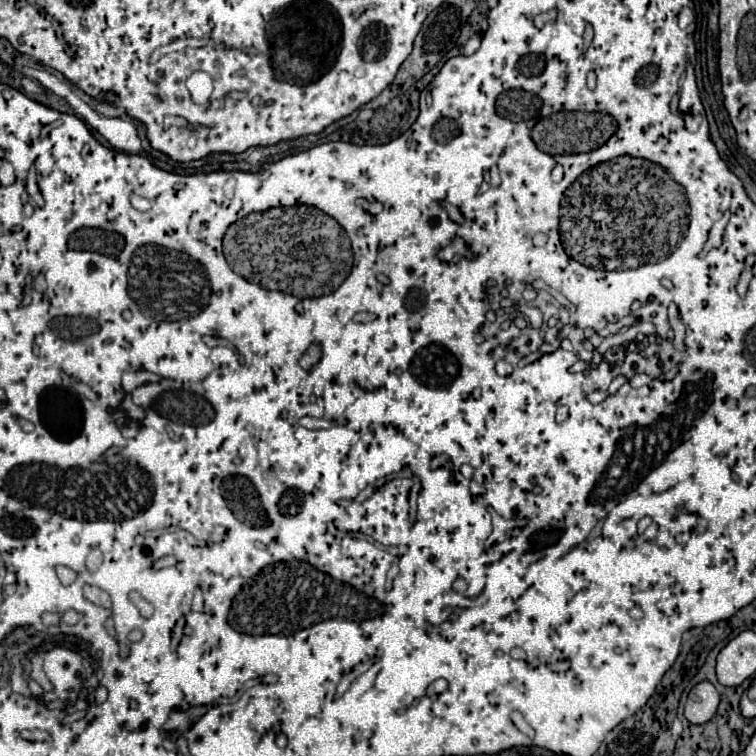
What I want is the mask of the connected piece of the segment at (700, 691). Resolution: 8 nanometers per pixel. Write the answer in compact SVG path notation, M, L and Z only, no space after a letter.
M703 681L699 685L695 685L687 697L685 703L685 717L689 723L707 723L719 705L719 693L713 687L713 683Z

